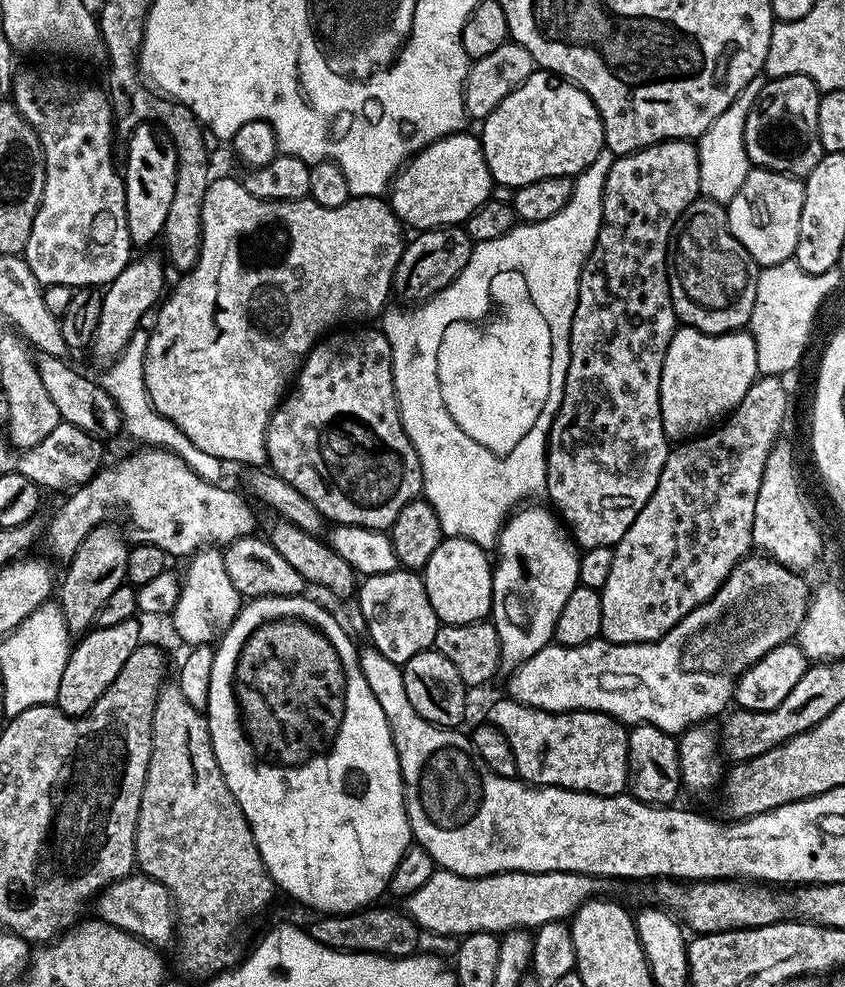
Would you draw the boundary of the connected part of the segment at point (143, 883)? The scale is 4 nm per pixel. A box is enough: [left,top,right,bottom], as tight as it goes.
[95,874,174,945]

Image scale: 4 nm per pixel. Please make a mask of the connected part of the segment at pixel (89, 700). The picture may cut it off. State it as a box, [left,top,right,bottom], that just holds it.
[55,618,141,716]

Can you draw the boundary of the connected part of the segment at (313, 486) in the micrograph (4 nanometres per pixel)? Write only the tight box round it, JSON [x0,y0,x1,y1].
[264,326,424,530]

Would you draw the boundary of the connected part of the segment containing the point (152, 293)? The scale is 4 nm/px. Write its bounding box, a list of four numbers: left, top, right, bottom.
[90,256,166,362]

